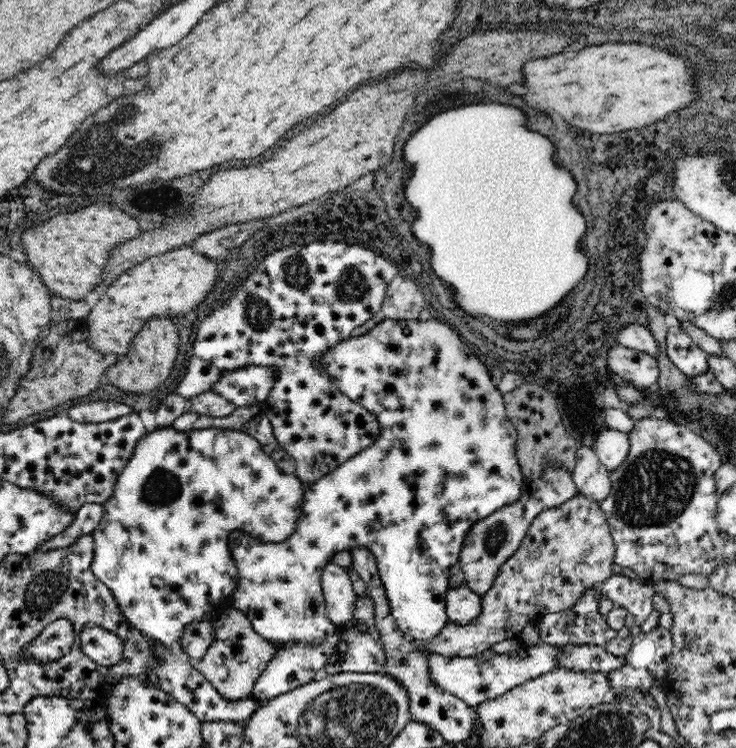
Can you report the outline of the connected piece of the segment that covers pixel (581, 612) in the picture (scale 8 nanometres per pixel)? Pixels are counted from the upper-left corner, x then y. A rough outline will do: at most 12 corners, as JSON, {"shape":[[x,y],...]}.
{"shape":[[592,588],[570,610],[538,622],[550,646],[604,646],[618,632]]}

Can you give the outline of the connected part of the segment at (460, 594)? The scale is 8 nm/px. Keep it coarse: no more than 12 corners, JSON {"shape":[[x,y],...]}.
{"shape":[[468,586],[446,592],[452,624],[466,626],[480,618],[482,596]]}

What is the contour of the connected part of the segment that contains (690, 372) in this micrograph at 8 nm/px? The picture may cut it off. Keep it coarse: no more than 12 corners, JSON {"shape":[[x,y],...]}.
{"shape":[[668,328],[666,354],[692,378],[710,368],[708,354],[684,332]]}

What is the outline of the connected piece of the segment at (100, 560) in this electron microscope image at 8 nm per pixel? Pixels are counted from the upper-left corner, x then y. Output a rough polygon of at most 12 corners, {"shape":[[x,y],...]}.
{"shape":[[166,426],[118,476],[92,572],[156,642],[146,680],[250,720],[182,652],[280,544],[304,482],[246,432]]}

